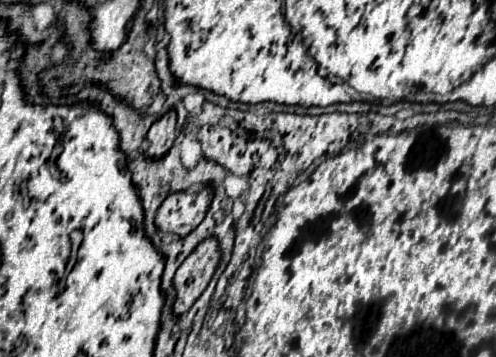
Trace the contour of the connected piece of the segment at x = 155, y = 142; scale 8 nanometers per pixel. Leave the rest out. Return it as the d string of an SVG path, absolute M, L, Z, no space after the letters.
M168 112L166 116L162 116L162 120L158 120L158 124L152 124L146 138L150 142L146 148L148 158L158 160L168 154L176 140L176 112Z

